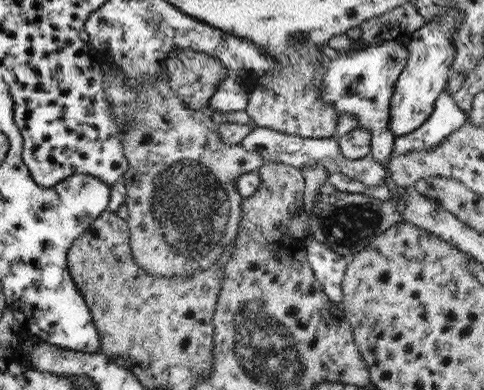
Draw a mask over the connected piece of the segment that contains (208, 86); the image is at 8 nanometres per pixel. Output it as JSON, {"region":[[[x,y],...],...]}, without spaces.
{"region":[[[174,48],[166,54],[164,61],[166,61],[165,72],[168,74],[170,90],[182,100],[184,106],[192,110],[204,110],[208,99],[214,95],[216,87],[220,85],[218,81],[222,81],[228,73],[228,68],[220,60],[190,48],[182,48],[182,50]]]}

